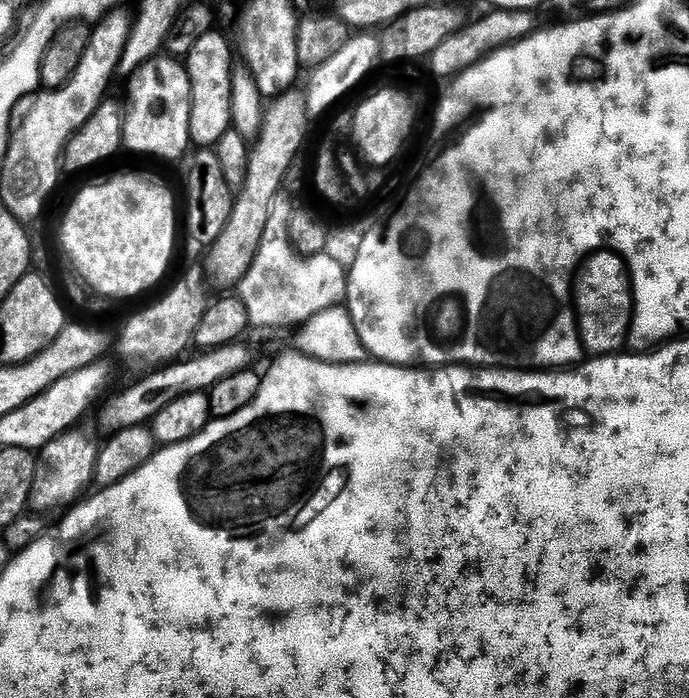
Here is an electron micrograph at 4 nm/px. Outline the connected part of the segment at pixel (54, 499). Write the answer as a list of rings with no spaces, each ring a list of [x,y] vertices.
[[[69,430],[39,449],[34,486],[28,499],[29,509],[36,514],[67,510],[81,499],[83,488],[91,489],[96,479],[97,445],[92,445],[80,430]]]

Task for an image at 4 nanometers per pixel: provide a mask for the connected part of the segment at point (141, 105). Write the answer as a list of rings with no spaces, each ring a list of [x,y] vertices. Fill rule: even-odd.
[[[160,54],[145,61],[131,73],[128,84],[128,108],[124,112],[125,149],[144,156],[161,156],[176,160],[190,148],[190,118],[192,117],[192,85],[188,69],[179,59]]]

